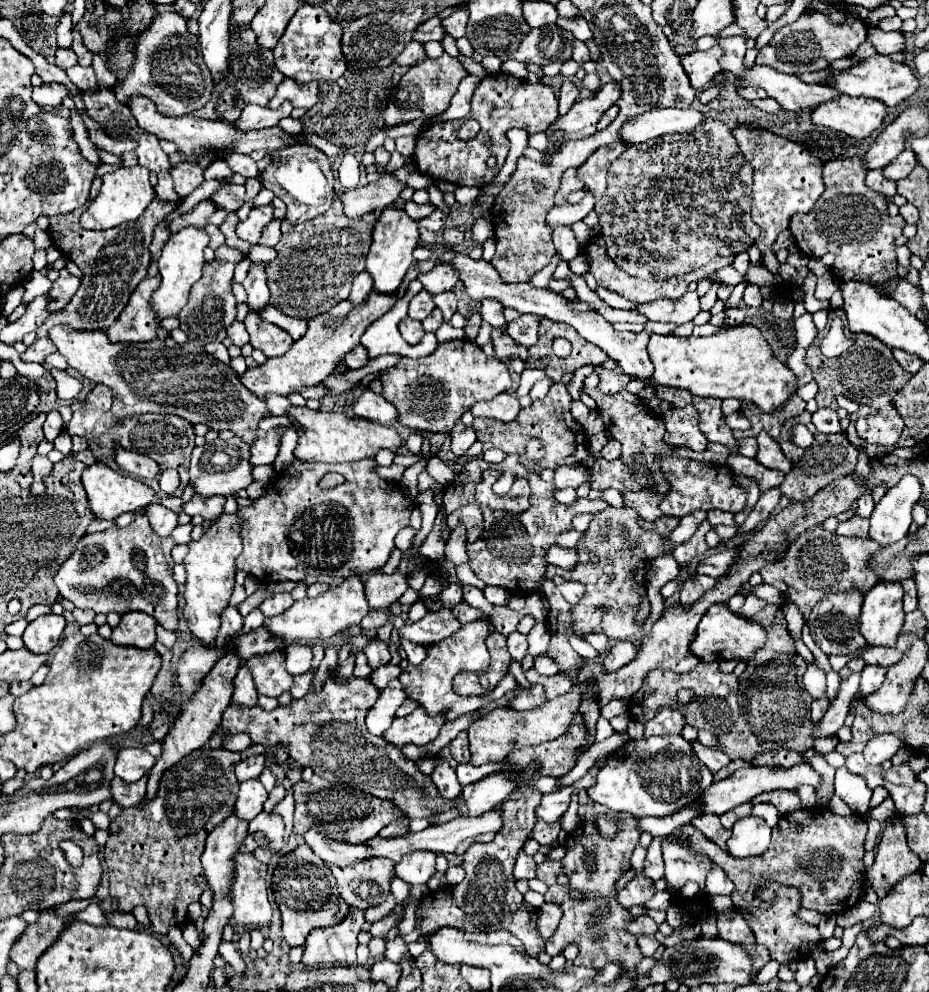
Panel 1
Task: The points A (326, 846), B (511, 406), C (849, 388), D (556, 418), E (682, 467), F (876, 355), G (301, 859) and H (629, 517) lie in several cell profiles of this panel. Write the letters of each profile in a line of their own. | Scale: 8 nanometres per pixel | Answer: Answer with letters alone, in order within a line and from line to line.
A
B
C F
D
E
G
H

